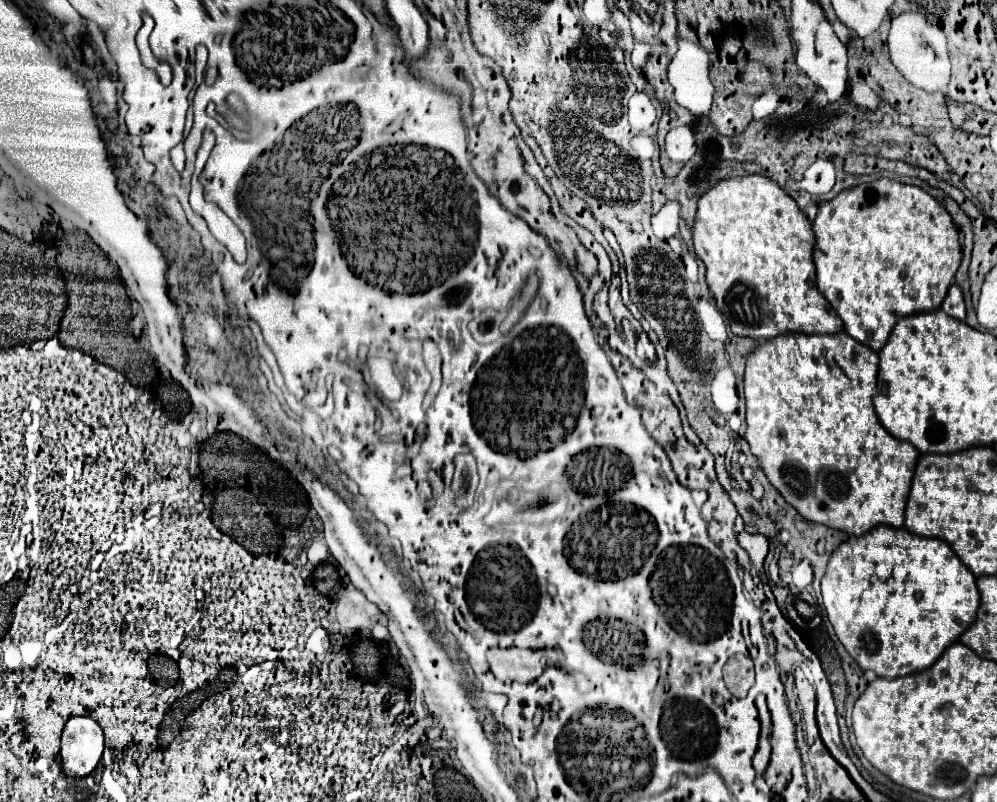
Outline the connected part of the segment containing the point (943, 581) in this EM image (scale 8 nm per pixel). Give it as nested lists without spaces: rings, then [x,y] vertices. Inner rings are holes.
[[[878,525],[866,535],[850,537],[832,553],[822,579],[822,599],[836,637],[850,657],[860,669],[870,669],[884,679],[896,679],[932,667],[936,659],[976,621],[980,605],[976,577],[956,553],[952,553],[952,547],[946,541],[926,539],[888,525]]]

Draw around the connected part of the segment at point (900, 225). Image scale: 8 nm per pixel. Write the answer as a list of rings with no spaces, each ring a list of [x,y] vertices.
[[[878,179],[848,189],[824,203],[812,221],[816,233],[814,265],[816,285],[844,321],[844,329],[856,341],[880,351],[896,321],[912,313],[940,309],[962,261],[958,229],[948,211],[926,191],[892,179]]]

